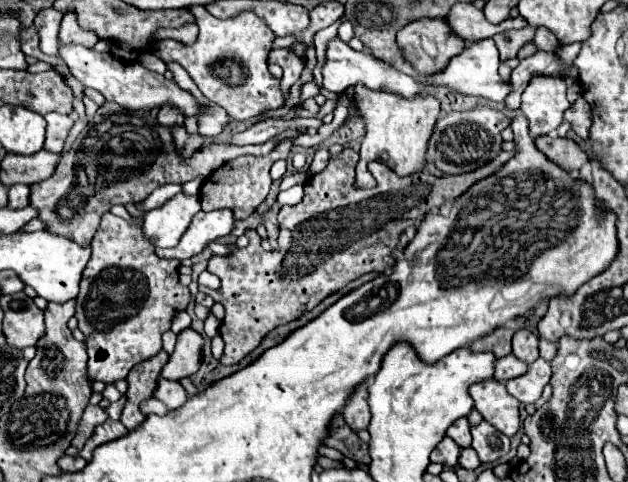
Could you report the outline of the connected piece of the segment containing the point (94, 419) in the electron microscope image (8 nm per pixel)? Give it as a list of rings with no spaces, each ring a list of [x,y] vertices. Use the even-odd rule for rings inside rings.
[[[88,404],[84,414],[82,414],[82,420],[78,424],[78,432],[76,432],[74,440],[72,440],[72,446],[76,446],[80,450],[84,446],[84,442],[90,438],[90,434],[94,432],[94,428],[100,426],[102,422],[106,422],[106,420],[108,420],[108,414],[104,412],[102,406]]]

